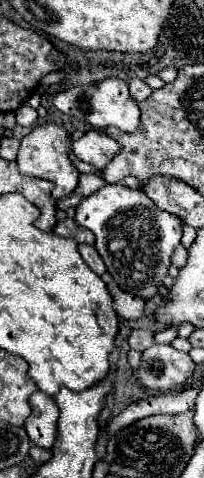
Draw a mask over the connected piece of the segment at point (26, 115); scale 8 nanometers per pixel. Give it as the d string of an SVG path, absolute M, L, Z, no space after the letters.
M21 106L21 108L17 110L17 124L21 124L21 126L31 126L31 124L35 124L35 122L37 122L37 112L35 112L33 108Z

